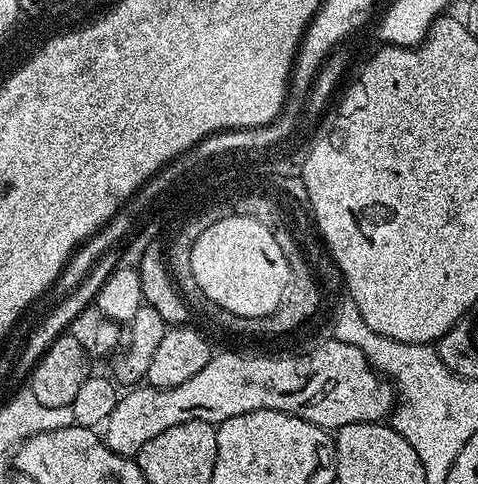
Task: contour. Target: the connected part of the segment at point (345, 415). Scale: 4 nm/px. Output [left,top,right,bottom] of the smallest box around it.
[100,340,396,456]

